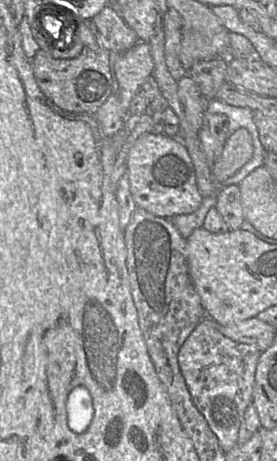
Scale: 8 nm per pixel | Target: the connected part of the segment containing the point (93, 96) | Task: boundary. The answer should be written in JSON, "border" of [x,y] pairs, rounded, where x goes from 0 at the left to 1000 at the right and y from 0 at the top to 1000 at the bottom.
{"border":[[[332,41],[285,43],[271,76],[278,98],[292,98],[292,115],[260,128],[202,128],[141,106],[112,128],[123,169],[159,208],[224,241],[249,247],[343,247],[404,204],[397,111],[375,100]]]}

